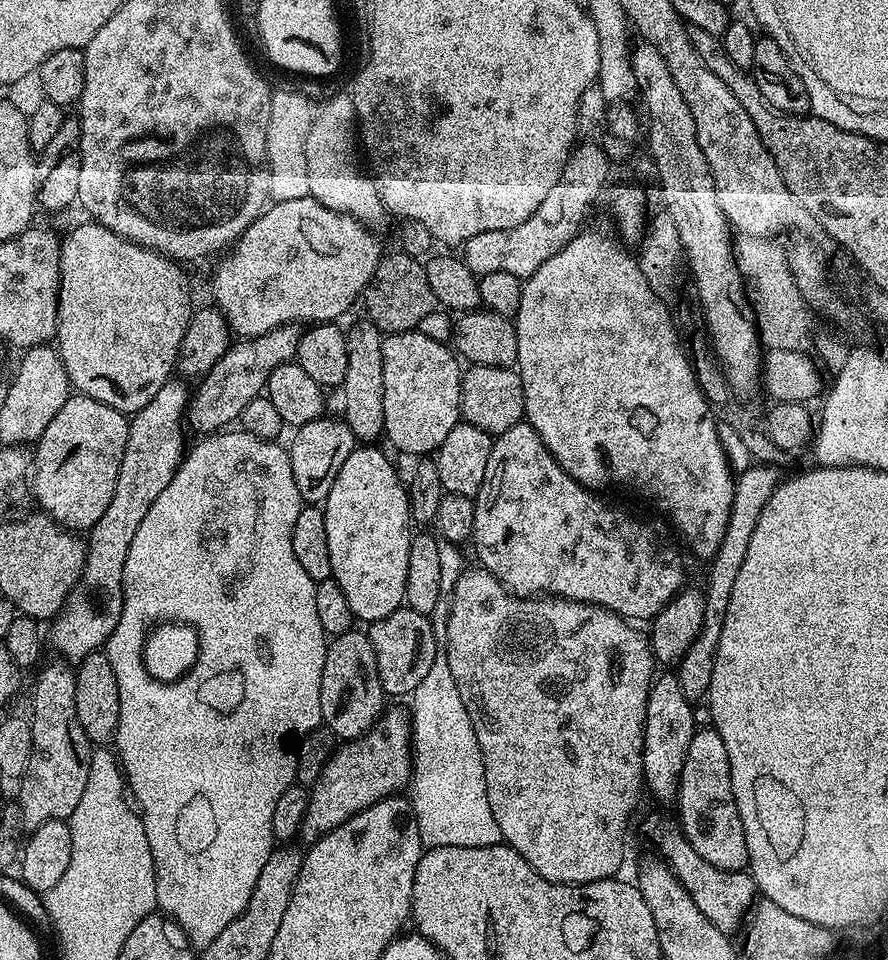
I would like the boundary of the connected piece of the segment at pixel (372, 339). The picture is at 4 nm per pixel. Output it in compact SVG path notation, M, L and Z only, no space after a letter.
M361 319L361 324L356 324L351 329L347 329L346 335L346 378L342 385L344 392L344 412L342 419L350 426L350 430L360 442L376 442L384 436L384 383L382 382L382 346L384 336L379 328L371 320Z

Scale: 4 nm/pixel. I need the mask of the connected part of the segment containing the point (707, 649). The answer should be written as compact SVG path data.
M753 463L751 467L735 477L736 493L730 510L730 522L726 526L726 534L720 543L719 550L707 565L707 568L709 567L708 588L703 589L702 630L698 634L698 638L694 638L694 642L690 642L690 650L686 650L686 654L680 659L674 672L678 685L682 688L682 694L688 701L703 701L710 690L710 674L714 674L714 658L718 650L718 638L722 638L722 622L726 622L730 590L734 590L734 582L738 579L738 570L742 570L742 561L746 559L746 549L750 546L750 537L754 535L754 526L758 526L758 518L762 514L762 510L766 510L766 502L770 502L776 489L778 483L776 474L778 472L775 467Z

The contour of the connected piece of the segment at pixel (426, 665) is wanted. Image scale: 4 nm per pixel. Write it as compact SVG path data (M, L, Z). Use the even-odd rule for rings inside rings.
M402 606L381 620L371 621L367 629L374 646L374 658L378 662L378 678L389 697L411 697L412 691L426 678L438 651L431 619L425 613Z

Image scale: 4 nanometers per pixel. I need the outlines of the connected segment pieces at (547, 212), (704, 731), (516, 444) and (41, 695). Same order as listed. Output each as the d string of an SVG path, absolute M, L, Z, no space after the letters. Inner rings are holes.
M577 143L568 156L562 179L554 190L550 190L550 194L546 194L542 206L538 206L538 210L522 222L522 226L514 226L510 230L486 230L486 234L478 234L463 245L462 259L468 263L472 273L477 278L499 272L521 278L532 276L546 258L554 258L554 254L558 254L558 250L562 250L566 242L570 242L585 227L584 219L592 203L599 196L601 199L609 183L608 164L610 157L599 143Z
M711 726L697 730L690 750L686 750L686 766L682 766L675 807L680 808L682 835L703 860L710 862L710 866L727 872L742 872L748 868L746 834L732 793L726 742L722 742Z
M527 422L510 426L510 430L506 430L501 436L493 439L490 462L486 462L484 487L474 497L476 509L474 510L474 530L470 544L471 547L476 547L476 556L480 559L477 561L487 572L494 574L494 578L502 581L505 588L515 596L540 598L547 594L562 600L577 600L580 604L596 604L599 608L610 610L629 622L651 621L672 601L676 593L685 587L684 564L680 561L680 552L654 525L647 524L644 520L635 520L634 517L627 516L626 513L619 512L616 508L611 508L600 496L603 495L597 494L591 488L584 488L574 478L570 478L570 474L566 474L566 470L562 470L562 466L556 461L554 454L550 454L550 450L546 450L542 438L538 438L536 431Z
M45 663L35 673L35 675L37 674L36 685L32 688L32 716L30 715L32 753L28 768L18 784L20 787L20 797L18 797L20 819L23 827L28 830L42 826L42 822L67 821L71 818L74 809L78 806L78 801L82 798L82 790L86 790L86 778L90 774L94 745L91 740L86 738L86 730L82 730L82 726L78 722L78 710L74 706L76 673L71 663L59 663L48 665Z

